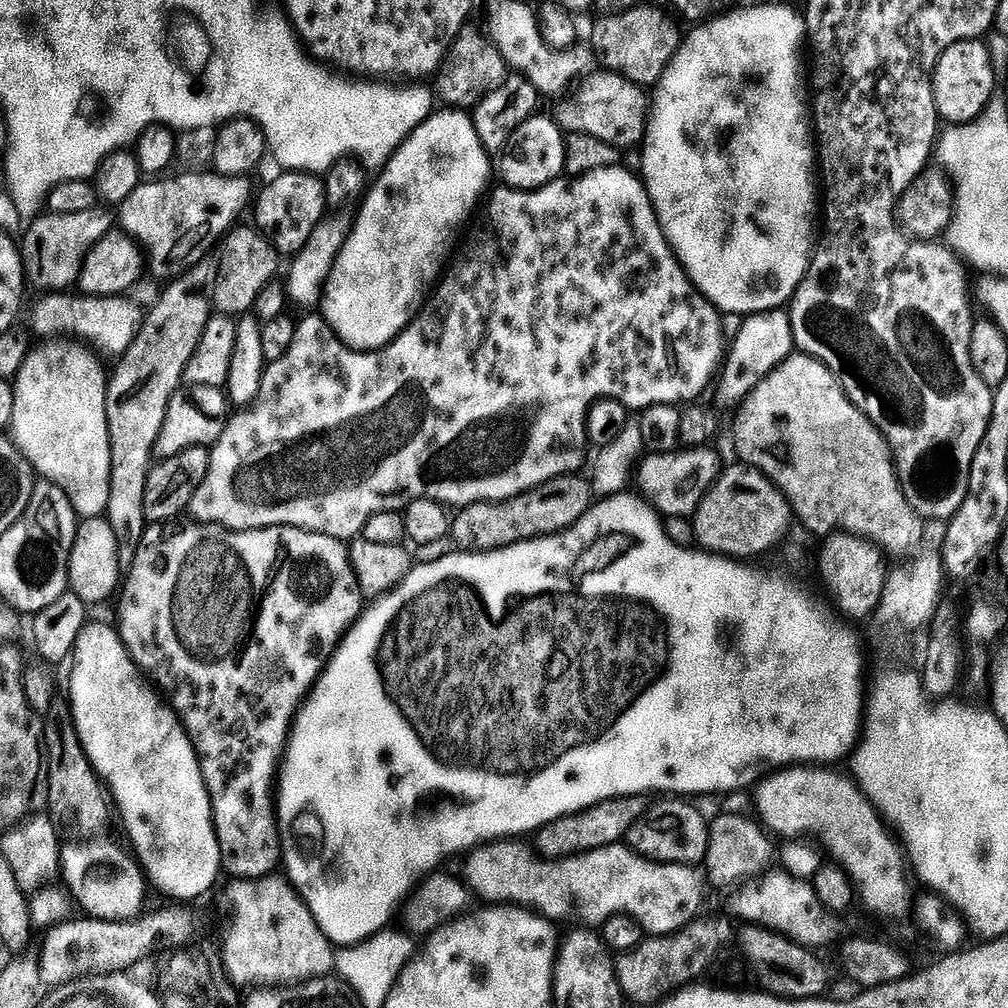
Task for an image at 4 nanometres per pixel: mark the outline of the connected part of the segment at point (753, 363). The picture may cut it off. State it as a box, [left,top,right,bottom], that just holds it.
[716,310,794,409]

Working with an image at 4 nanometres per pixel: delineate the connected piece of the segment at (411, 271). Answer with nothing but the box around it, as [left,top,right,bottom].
[322,110,494,354]

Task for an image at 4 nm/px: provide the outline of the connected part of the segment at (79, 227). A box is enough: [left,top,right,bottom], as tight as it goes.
[21,210,116,291]

